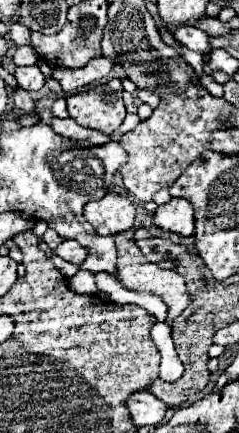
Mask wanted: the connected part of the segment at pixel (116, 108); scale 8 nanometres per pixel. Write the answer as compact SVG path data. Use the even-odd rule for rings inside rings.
M118 78L106 82L104 90L90 88L66 96L70 116L92 130L112 134L124 120L126 108L122 100L122 84Z

